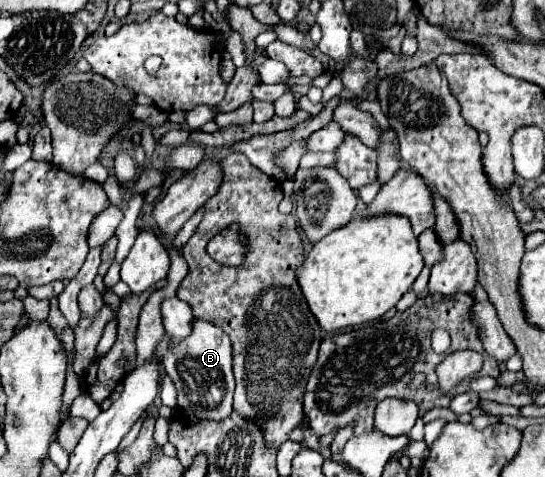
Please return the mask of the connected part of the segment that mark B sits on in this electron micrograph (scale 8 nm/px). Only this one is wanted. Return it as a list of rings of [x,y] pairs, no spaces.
[[[195,319],[193,333],[179,341],[177,345],[169,345],[169,337],[163,337],[155,347],[157,357],[161,357],[161,365],[165,373],[173,379],[177,387],[177,407],[185,413],[195,413],[199,419],[215,419],[221,421],[229,417],[233,411],[233,391],[235,379],[231,371],[231,341],[221,329],[209,325],[207,321]]]

